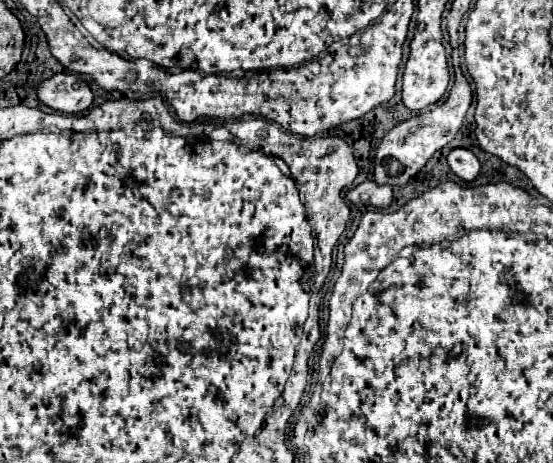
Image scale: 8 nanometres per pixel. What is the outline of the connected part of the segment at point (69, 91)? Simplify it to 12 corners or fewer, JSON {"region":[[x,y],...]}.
{"region":[[70,72],[54,74],[38,98],[64,114],[94,102],[90,86]]}

